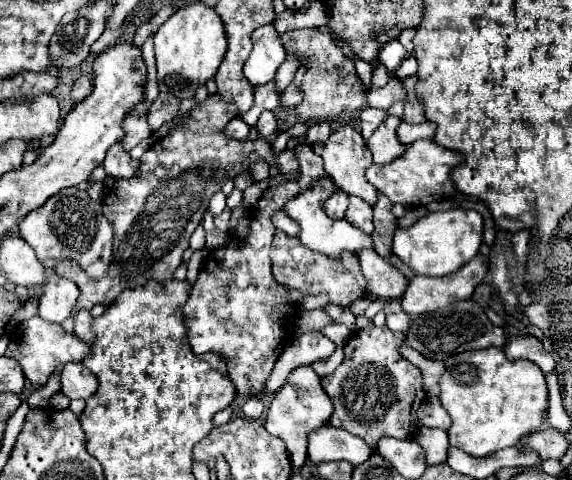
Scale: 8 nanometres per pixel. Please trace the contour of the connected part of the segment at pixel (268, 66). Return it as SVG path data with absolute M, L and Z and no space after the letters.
M271 24L257 28L251 34L253 50L243 66L243 74L251 86L261 86L273 80L277 68L285 60L285 50L281 48L281 40L277 40L277 30Z

